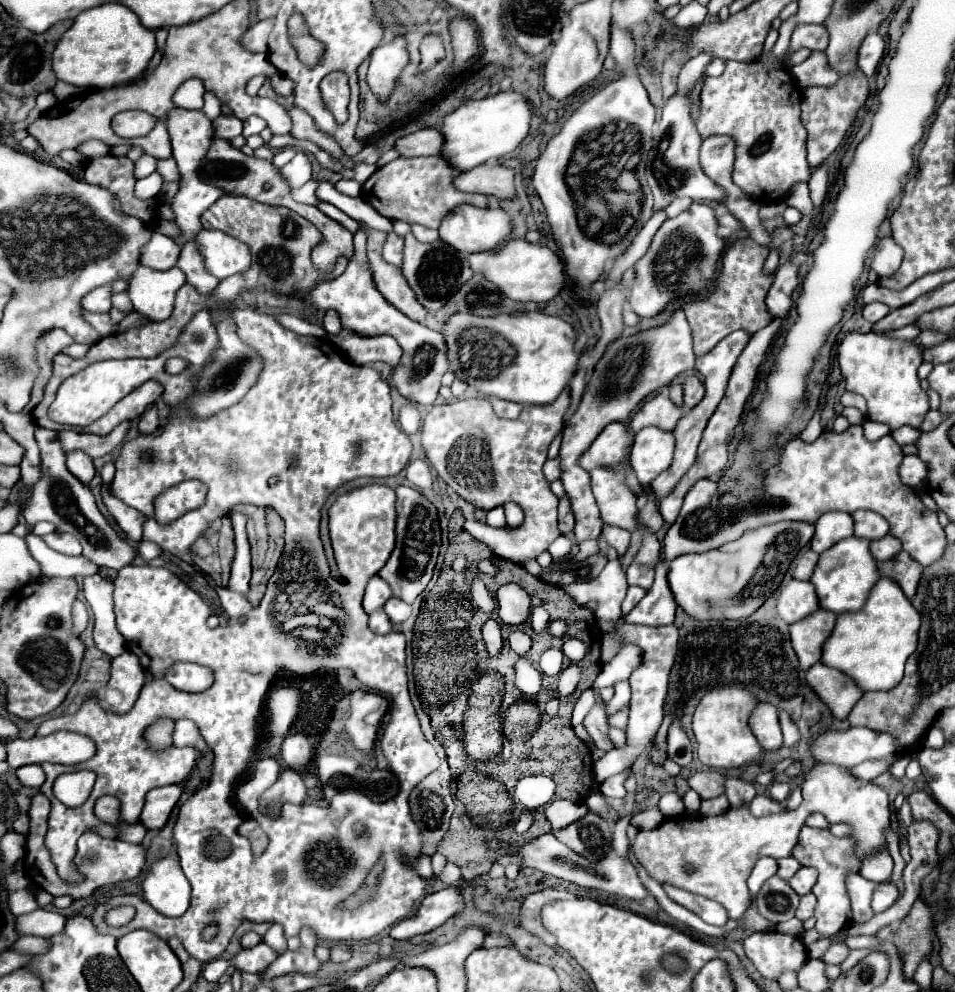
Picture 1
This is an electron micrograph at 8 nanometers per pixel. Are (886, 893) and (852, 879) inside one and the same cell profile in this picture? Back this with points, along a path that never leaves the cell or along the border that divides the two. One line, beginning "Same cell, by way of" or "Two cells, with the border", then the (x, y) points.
Two cells, with the border (874, 913), (871, 906), (871, 902), (873, 892), (876, 890), (876, 887), (878, 885)

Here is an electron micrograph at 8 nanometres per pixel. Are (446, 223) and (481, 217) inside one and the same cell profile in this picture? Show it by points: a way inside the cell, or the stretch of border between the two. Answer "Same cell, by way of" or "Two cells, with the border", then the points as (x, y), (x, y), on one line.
Same cell, by way of (449, 232)

